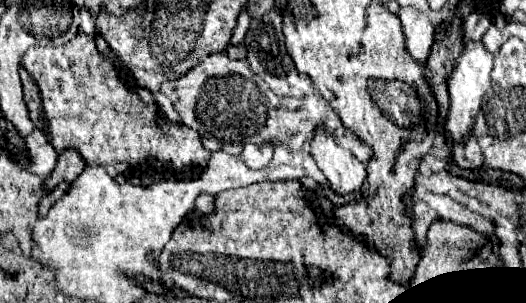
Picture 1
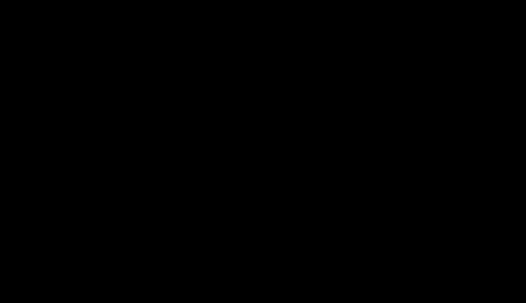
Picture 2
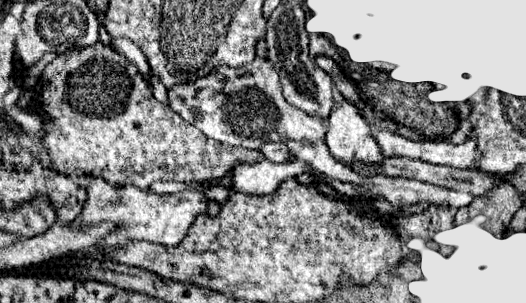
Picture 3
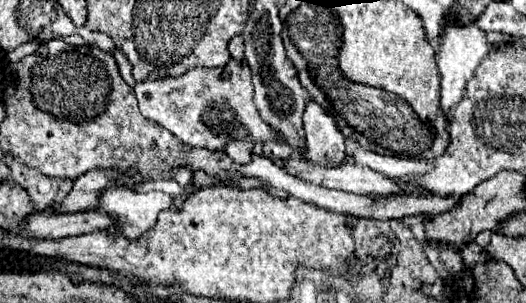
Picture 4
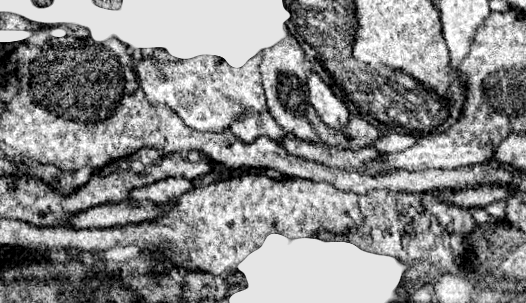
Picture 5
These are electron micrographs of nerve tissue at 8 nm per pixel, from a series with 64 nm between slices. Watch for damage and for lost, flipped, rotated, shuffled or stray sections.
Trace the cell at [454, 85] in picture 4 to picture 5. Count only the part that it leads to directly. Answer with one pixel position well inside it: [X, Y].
[463, 10]

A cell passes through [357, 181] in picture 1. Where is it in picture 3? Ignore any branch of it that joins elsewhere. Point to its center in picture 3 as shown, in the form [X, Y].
[349, 138]

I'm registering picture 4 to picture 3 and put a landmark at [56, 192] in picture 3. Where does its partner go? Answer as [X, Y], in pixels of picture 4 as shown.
[23, 187]

